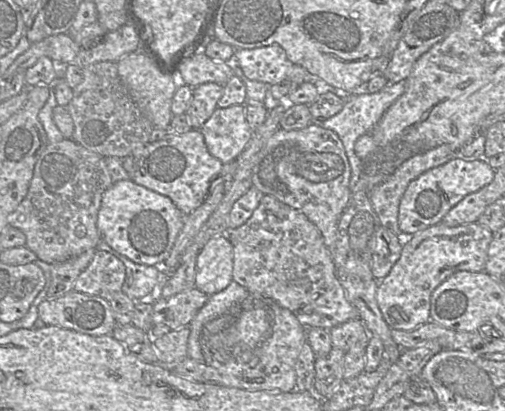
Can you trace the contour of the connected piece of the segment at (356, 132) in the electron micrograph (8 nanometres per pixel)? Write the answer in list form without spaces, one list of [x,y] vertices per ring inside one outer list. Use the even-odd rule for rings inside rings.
[[[400,81],[397,83],[389,83],[377,93],[345,95],[347,98],[343,109],[323,123],[322,127],[334,131],[343,143],[351,167],[351,193],[361,191],[356,189],[356,183],[359,181],[363,170],[363,163],[354,150],[355,142],[364,134],[369,133],[377,125],[387,109],[404,93],[404,91],[405,81]]]

